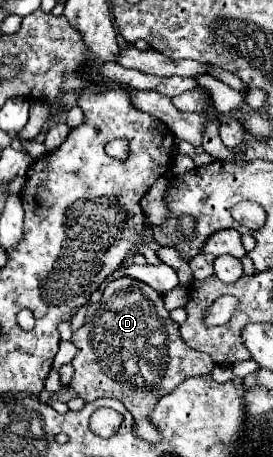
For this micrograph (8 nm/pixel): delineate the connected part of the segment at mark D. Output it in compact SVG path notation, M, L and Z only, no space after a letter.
M121 277L121 279L111 281L103 289L101 301L91 303L87 307L85 323L83 323L83 327L79 327L73 333L71 343L77 347L77 355L71 361L75 367L75 373L71 377L69 387L73 387L73 391L85 403L95 401L99 397L119 399L127 407L127 411L135 417L137 433L147 441L159 439L153 425L149 425L145 421L147 415L151 415L151 411L155 409L155 403L163 395L173 391L173 387L177 387L177 383L183 383L185 379L195 377L195 375L209 375L209 371L215 367L215 363L213 363L213 359L209 359L209 355L191 349L181 339L179 325L175 321L171 321L169 311L163 307L163 295L157 293L155 289L151 289L149 285L145 285L137 279L129 279L129 277Z

